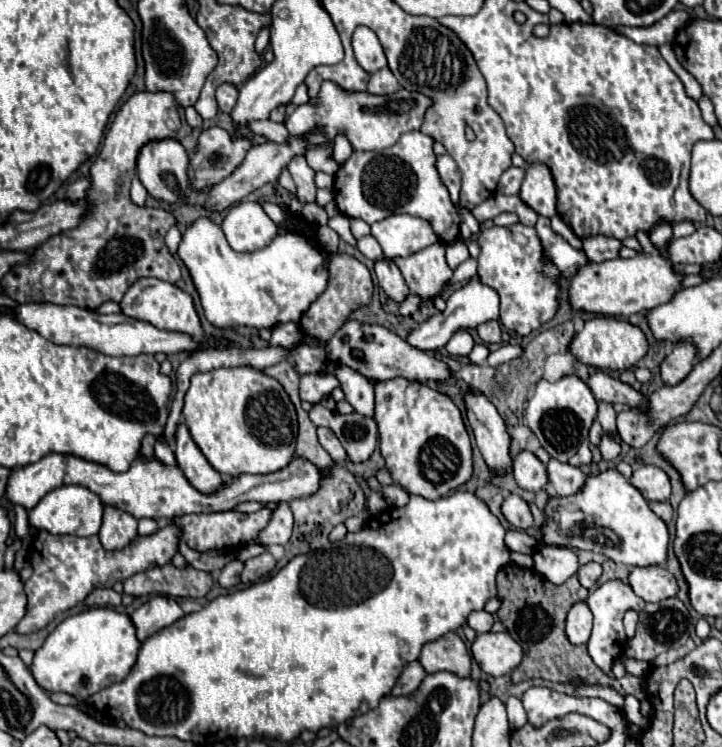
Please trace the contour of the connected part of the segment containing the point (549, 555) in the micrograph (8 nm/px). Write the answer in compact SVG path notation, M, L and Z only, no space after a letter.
M539 548L533 552L535 570L553 584L563 584L577 573L577 554L567 548Z

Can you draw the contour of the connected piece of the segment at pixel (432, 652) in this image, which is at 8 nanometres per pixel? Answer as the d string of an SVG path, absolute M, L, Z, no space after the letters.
M455 632L443 634L441 638L427 642L421 648L419 662L429 674L439 670L449 670L459 676L469 676L469 670L471 670L471 656L463 640Z

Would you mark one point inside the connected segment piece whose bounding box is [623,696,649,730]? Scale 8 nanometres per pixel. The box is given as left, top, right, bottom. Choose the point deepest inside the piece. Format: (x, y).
(631, 709)

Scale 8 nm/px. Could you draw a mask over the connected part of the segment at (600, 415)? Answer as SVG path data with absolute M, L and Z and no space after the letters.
M599 402L599 412L597 412L597 420L603 426L605 432L613 432L615 430L615 410L609 402Z

